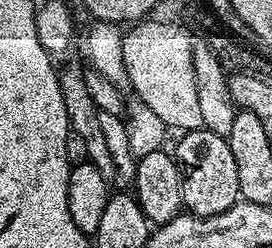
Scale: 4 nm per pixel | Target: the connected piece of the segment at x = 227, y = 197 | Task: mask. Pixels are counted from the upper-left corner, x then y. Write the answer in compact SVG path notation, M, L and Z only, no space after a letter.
M189 131L173 148L173 154L183 172L183 205L192 215L225 213L234 203L240 202L237 181L237 161L229 149L226 138L212 131Z

